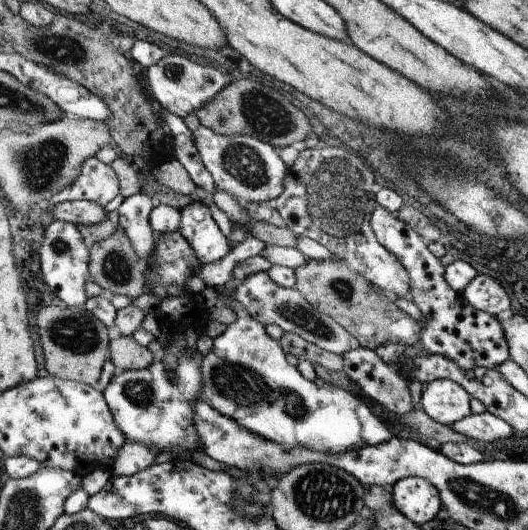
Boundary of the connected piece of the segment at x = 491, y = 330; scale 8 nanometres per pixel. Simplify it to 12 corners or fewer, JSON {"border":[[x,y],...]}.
{"border":[[371,225],[409,272],[425,352],[465,369],[510,359],[500,317],[473,308],[413,228]]}

